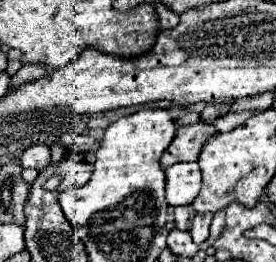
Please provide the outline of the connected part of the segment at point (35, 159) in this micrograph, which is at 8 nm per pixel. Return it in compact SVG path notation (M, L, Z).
M46 144L26 148L24 154L20 156L20 164L22 168L36 168L36 170L46 168L50 164L50 148Z

